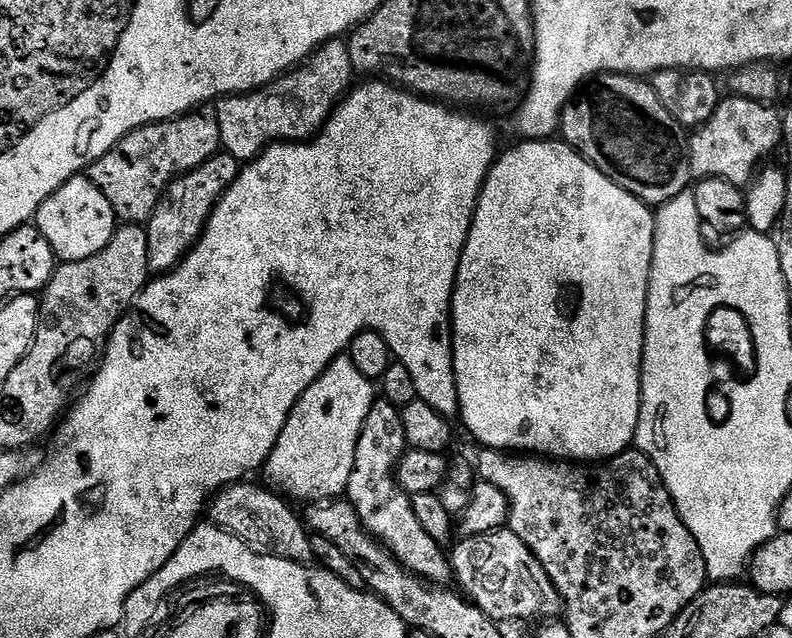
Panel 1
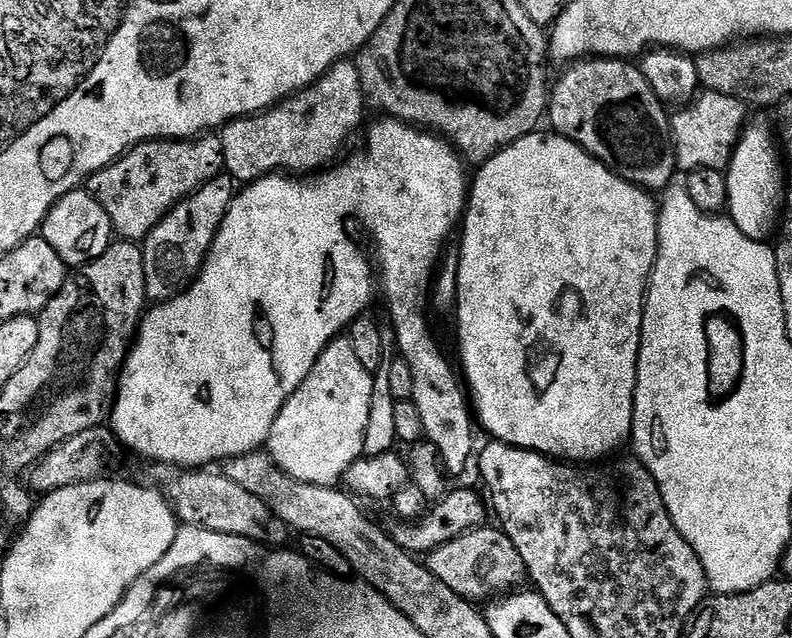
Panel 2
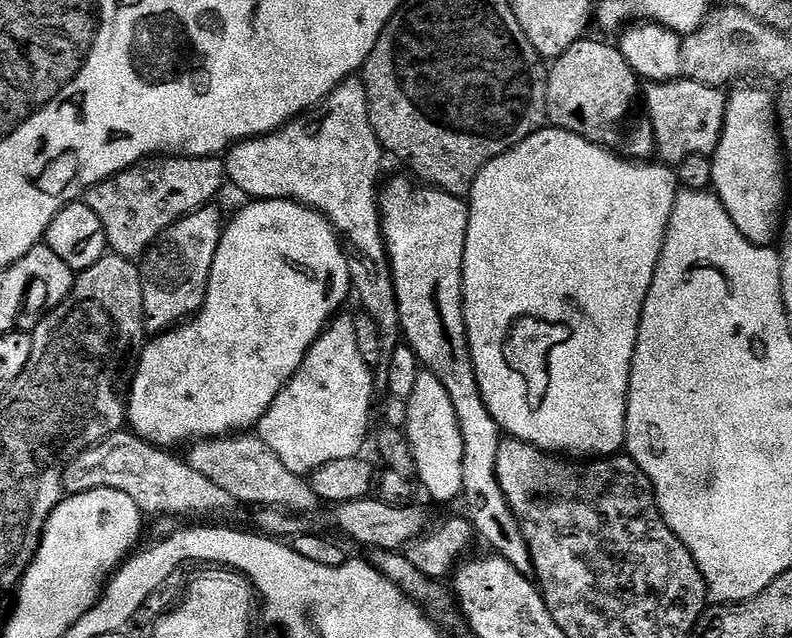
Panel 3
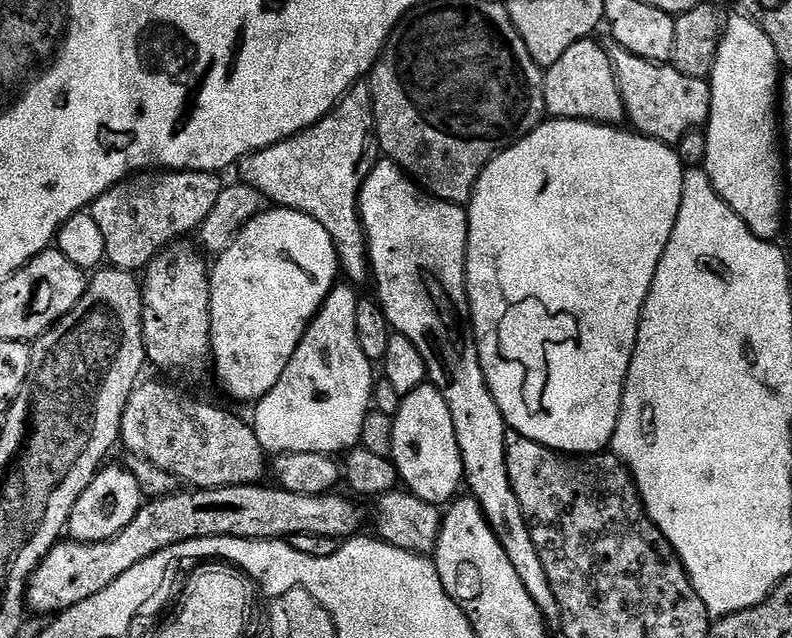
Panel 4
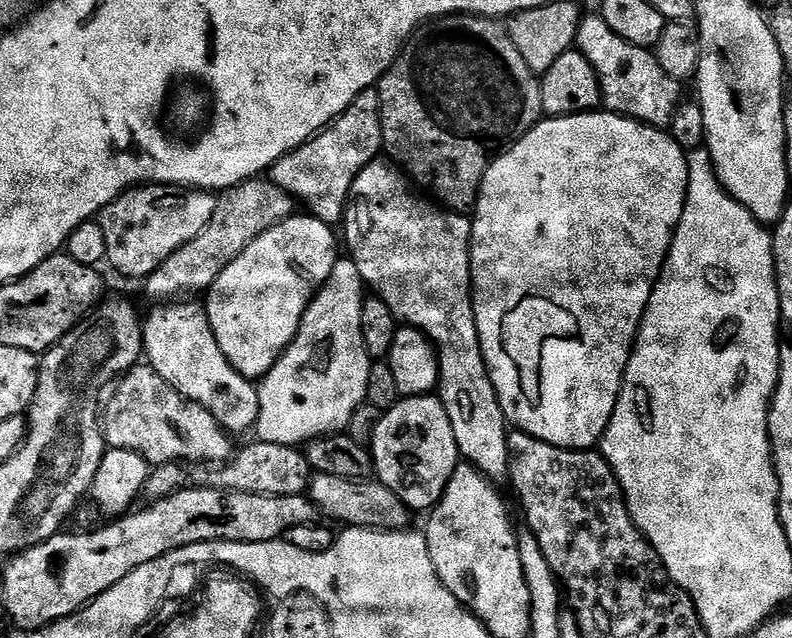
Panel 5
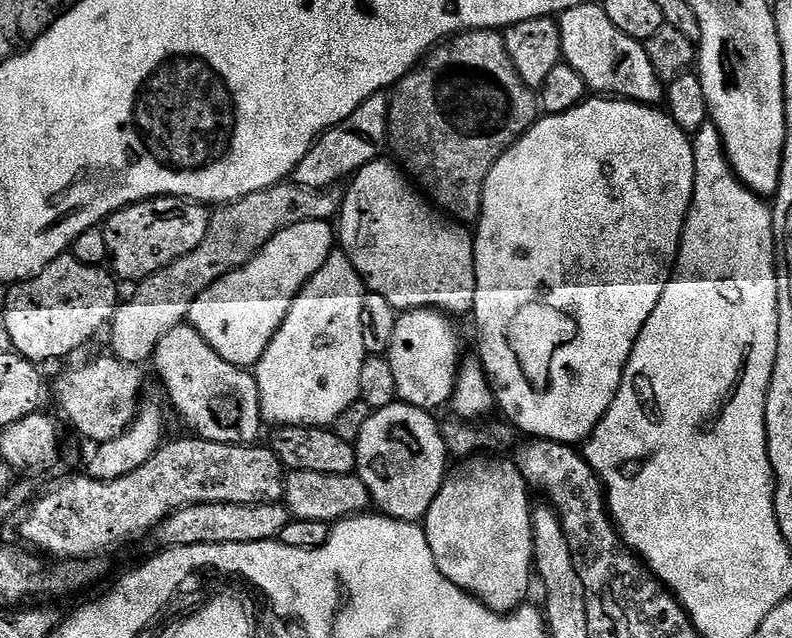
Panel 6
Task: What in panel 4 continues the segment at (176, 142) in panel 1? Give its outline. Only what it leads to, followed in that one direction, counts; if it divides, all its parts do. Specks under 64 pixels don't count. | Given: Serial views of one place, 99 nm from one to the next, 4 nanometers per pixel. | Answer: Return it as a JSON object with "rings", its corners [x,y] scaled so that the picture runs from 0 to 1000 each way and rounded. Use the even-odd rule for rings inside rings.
{"rings":[[[183,266],[176,273],[163,274],[160,279],[150,282],[143,295],[135,295],[131,303],[125,307],[114,323],[114,331],[119,348],[124,348],[124,361],[129,361],[129,373],[134,379],[134,392],[131,393],[135,412],[143,420],[152,420],[157,426],[168,429],[176,428],[186,420],[187,414],[196,401],[212,387],[213,382],[223,381],[236,364],[246,365],[255,348],[260,348],[260,335],[265,335],[265,329],[270,329],[270,317],[275,317],[275,304],[280,293],[279,277],[270,270],[218,270],[216,266]]]}

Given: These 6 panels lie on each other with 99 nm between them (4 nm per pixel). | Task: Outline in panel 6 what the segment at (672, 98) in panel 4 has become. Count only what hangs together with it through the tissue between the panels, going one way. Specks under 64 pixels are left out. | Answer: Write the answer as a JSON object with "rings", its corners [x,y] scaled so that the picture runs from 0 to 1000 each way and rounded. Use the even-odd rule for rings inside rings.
{"rings":[[[740,3],[708,19],[705,36],[711,99],[735,116],[735,129],[740,129],[744,146],[758,154],[799,157],[802,163],[824,166],[840,155],[840,127],[831,122],[817,74],[809,64],[795,60],[795,53],[785,53],[785,47],[770,34],[765,16],[756,5]]]}

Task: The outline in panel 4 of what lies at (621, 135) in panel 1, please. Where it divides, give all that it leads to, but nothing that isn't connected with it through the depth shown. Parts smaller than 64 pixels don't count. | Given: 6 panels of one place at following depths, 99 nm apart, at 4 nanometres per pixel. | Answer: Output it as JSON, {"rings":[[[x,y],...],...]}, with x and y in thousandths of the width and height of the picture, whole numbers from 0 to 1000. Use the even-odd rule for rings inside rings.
{"rings":[[[744,60],[725,66],[699,103],[687,113],[687,174],[705,188],[744,188],[746,194],[783,197],[789,193],[788,161],[766,80]]]}

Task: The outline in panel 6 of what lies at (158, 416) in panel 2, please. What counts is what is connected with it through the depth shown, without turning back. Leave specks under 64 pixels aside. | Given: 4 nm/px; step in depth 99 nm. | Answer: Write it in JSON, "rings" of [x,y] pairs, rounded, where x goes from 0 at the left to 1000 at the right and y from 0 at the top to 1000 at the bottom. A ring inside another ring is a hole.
{"rings":[[[415,346],[376,348],[346,367],[336,386],[314,414],[282,433],[259,458],[250,461],[240,480],[236,506],[285,567],[302,577],[317,578],[336,555],[336,542],[356,511],[370,470],[379,462],[389,439],[422,398],[422,357]],[[501,630],[473,641],[452,680],[448,693],[448,745],[461,759],[468,777],[468,788],[475,796],[480,795],[476,798],[494,815],[534,817],[535,807],[543,799],[543,787],[548,787],[553,768],[561,760],[562,745],[568,734],[568,716],[566,702],[561,697],[557,666],[551,666],[545,652],[549,650],[542,641]]]}

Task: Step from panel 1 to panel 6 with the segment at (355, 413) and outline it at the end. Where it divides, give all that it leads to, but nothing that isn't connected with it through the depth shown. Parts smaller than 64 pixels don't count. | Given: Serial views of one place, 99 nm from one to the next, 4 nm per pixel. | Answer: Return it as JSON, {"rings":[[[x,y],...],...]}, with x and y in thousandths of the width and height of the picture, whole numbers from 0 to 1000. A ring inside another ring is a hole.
{"rings":[[[420,398],[389,439],[379,462],[370,470],[356,511],[346,524],[336,555],[321,572],[323,603],[328,613],[328,650],[338,668],[381,668],[383,671],[413,671],[423,666],[428,652],[453,629],[452,599],[457,594],[457,567],[461,561],[457,542],[458,439],[433,398]]]}

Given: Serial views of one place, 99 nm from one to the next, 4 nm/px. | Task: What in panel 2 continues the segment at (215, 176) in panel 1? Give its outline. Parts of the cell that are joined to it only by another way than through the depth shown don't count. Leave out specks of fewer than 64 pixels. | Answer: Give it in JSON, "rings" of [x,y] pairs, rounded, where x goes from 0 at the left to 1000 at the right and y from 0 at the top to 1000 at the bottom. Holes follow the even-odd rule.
{"rings":[[[279,273],[275,279],[260,285],[249,301],[240,304],[230,317],[221,320],[205,342],[205,348],[199,348],[199,354],[194,354],[192,365],[179,378],[182,415],[184,417],[184,461],[188,472],[218,470],[251,433],[275,361],[279,357],[285,335],[293,329],[293,312],[298,307],[299,299],[299,284],[287,273]]]}

